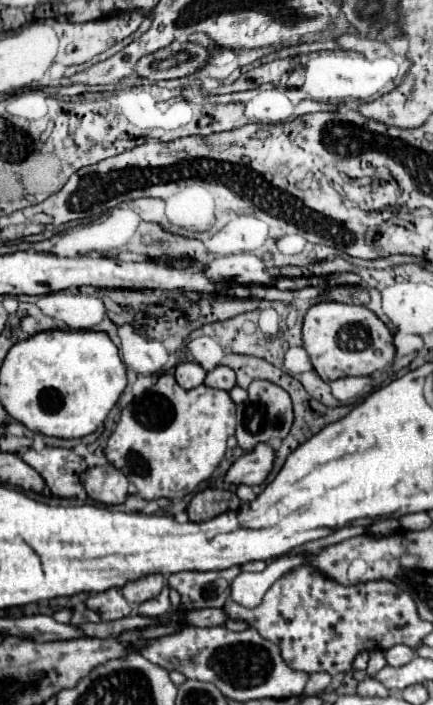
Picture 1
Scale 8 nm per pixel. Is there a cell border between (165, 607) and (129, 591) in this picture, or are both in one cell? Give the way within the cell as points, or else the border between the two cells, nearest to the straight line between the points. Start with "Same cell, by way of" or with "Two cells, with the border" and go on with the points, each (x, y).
Two cells, with the border (135, 607), (145, 601), (150, 601), (153, 597), (158, 597), (163, 587), (167, 584)

